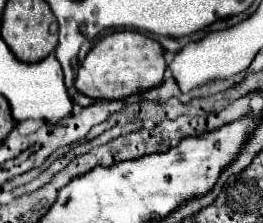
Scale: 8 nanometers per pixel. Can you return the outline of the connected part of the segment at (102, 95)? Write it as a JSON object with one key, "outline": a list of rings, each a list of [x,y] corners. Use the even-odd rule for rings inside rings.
{"outline":[[[115,32],[101,38],[83,64],[79,66],[75,88],[95,100],[123,100],[133,94],[151,90],[163,82],[163,72],[167,64],[163,58],[163,48],[157,40],[139,32]]]}

